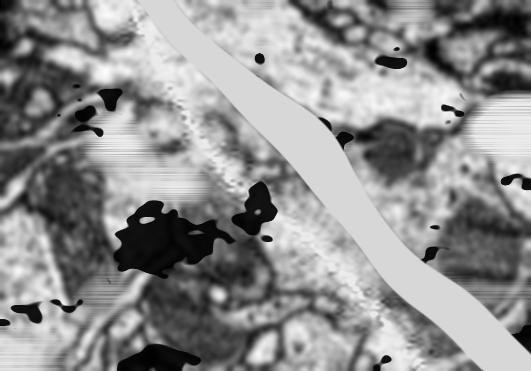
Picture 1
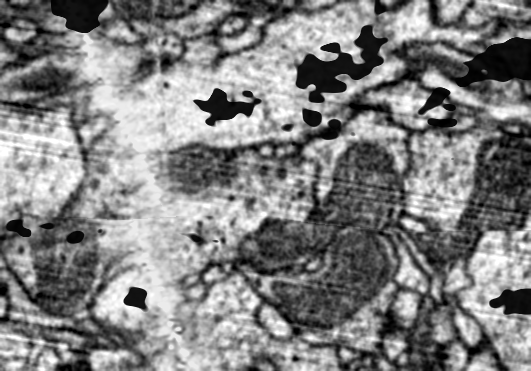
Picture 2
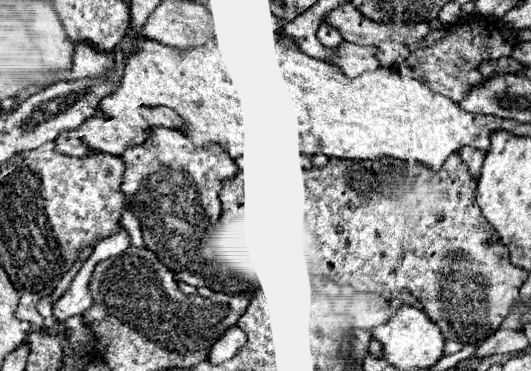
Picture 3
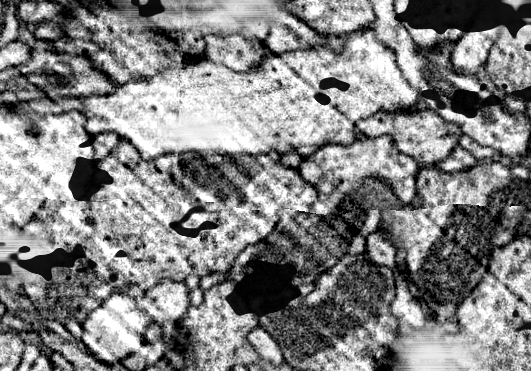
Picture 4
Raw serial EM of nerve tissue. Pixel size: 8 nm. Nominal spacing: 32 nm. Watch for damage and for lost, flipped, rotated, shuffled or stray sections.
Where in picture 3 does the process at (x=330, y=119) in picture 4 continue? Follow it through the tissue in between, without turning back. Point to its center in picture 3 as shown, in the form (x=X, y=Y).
(x=223, y=94)

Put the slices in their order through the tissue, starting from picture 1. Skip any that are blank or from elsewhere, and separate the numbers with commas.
1, 2, 3, 4

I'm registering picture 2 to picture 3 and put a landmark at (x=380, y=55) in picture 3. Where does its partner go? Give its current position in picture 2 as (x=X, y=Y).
(x=179, y=47)

